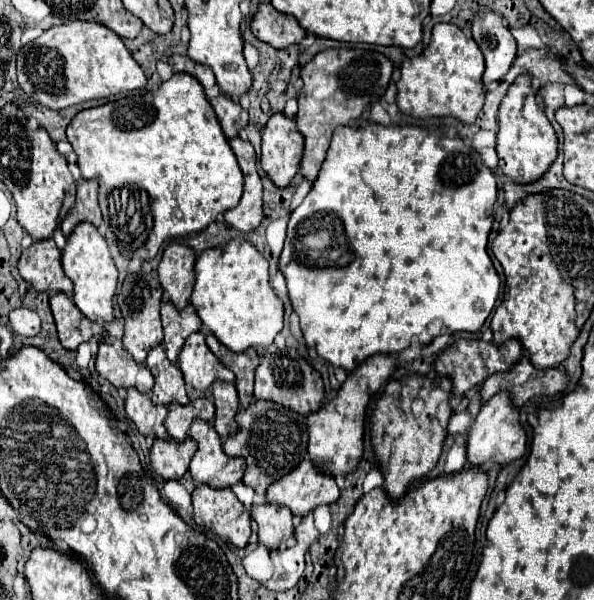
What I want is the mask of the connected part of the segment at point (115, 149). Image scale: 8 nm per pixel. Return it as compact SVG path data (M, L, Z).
M173 74L167 82L163 82L157 92L153 92L149 98L147 94L143 96L125 96L121 100L97 106L97 108L89 108L79 112L71 124L67 126L67 140L71 142L75 154L77 154L77 166L81 170L81 176L87 180L97 180L99 182L99 206L103 212L103 222L107 226L105 230L105 238L111 246L115 246L125 258L141 258L141 260L153 260L159 252L159 248L171 240L171 238L179 238L179 236L187 236L193 232L201 232L205 230L219 214L227 212L229 208L239 204L239 198L243 194L243 174L241 168L235 160L235 154L229 148L229 142L217 122L217 116L211 108L211 104L205 98L205 92L201 88L201 84L189 76L189 74Z

